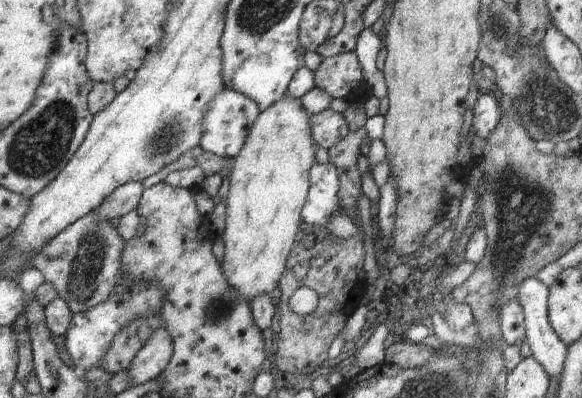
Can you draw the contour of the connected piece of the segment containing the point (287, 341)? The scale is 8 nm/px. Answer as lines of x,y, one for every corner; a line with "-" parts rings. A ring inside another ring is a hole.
330,237
322,241
314,243
312,248
304,248
300,241
294,242
292,245
290,256
286,260
287,271
280,278
279,288
281,290
281,301
279,303
280,310
276,313
280,315
280,332
278,333
278,348
272,356
273,366
276,371
291,372
300,377
313,377
320,372
320,365
324,360
328,360
328,348
334,342
334,338
342,332
348,317
361,305
360,300
364,298
367,288
366,272
364,272
364,245
362,239
350,237
348,239
336,238
332,240
-
306,260
309,263
309,270
305,276
298,277
292,271
296,262
-
308,287
314,290
318,295
316,310
311,315
297,315
292,312
289,307
289,296
296,292
297,288

